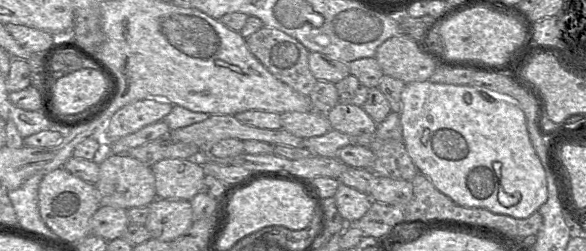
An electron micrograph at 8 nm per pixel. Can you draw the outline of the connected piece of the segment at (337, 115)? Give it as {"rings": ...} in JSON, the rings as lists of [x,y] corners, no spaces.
{"rings":[[[338,103],[326,115],[332,129],[348,135],[373,134],[377,129],[362,106]]]}

